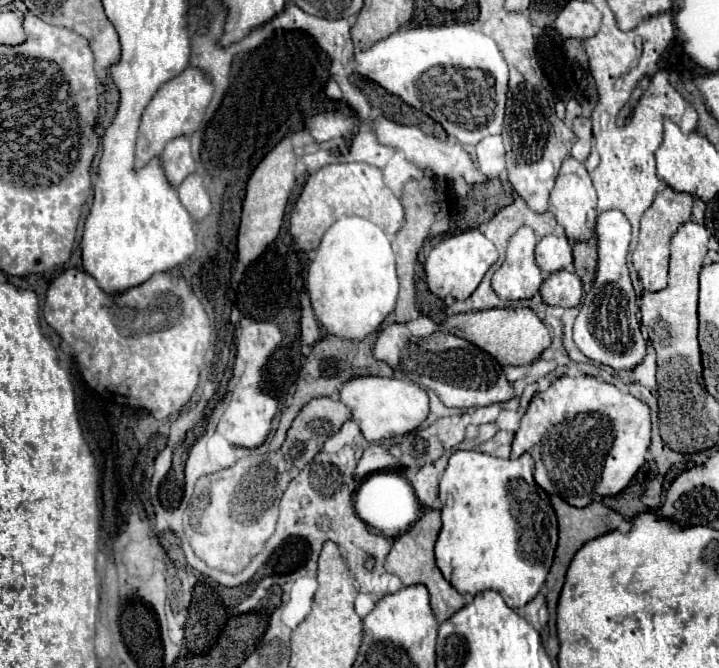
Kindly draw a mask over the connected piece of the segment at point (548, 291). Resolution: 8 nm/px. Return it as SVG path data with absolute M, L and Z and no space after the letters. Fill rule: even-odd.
M554 272L550 274L544 284L540 286L542 300L550 306L560 306L560 308L572 308L580 304L582 298L582 282L574 272Z

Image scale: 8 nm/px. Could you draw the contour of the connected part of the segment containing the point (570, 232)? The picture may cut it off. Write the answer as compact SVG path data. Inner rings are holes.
M574 158L564 160L560 174L558 174L558 180L556 180L556 186L550 194L550 202L552 202L554 216L556 216L558 224L564 226L570 242L588 242L588 240L596 238L596 232L594 232L596 230L596 216L598 216L596 190L592 186L592 180L590 180L582 162L574 160Z

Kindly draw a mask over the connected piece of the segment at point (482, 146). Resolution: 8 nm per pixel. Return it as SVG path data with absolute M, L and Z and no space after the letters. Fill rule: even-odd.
M488 136L476 144L476 162L488 178L496 178L506 168L506 150L502 136Z

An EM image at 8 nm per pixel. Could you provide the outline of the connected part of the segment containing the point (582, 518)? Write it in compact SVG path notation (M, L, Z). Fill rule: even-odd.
M552 496L552 506L554 506L554 512L556 512L558 520L558 544L555 551L554 564L552 564L552 570L546 578L546 600L548 600L548 612L552 614L552 622L550 622L550 628L554 628L554 612L556 612L556 602L558 602L558 596L560 596L560 590L564 586L564 576L566 576L566 570L568 570L568 564L572 560L572 556L578 552L578 548L582 544L586 544L588 540L594 540L602 534L608 534L612 530L616 530L622 522L622 516L618 512L614 512L612 508L604 506L602 502L592 502L584 508L576 508L576 506L570 506L568 502L564 502L560 496Z

